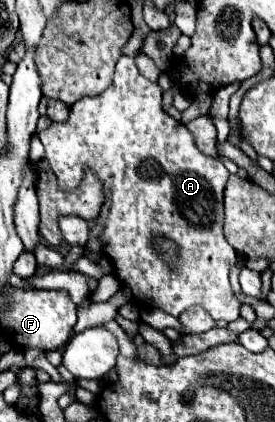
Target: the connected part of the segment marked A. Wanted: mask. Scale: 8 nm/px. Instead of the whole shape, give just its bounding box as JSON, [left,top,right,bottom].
[37,50,241,323]

